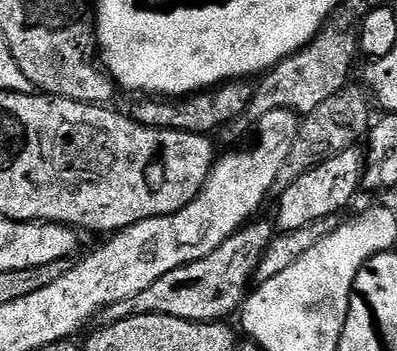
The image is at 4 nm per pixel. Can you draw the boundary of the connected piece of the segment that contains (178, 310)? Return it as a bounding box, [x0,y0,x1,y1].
[98,221,277,326]

